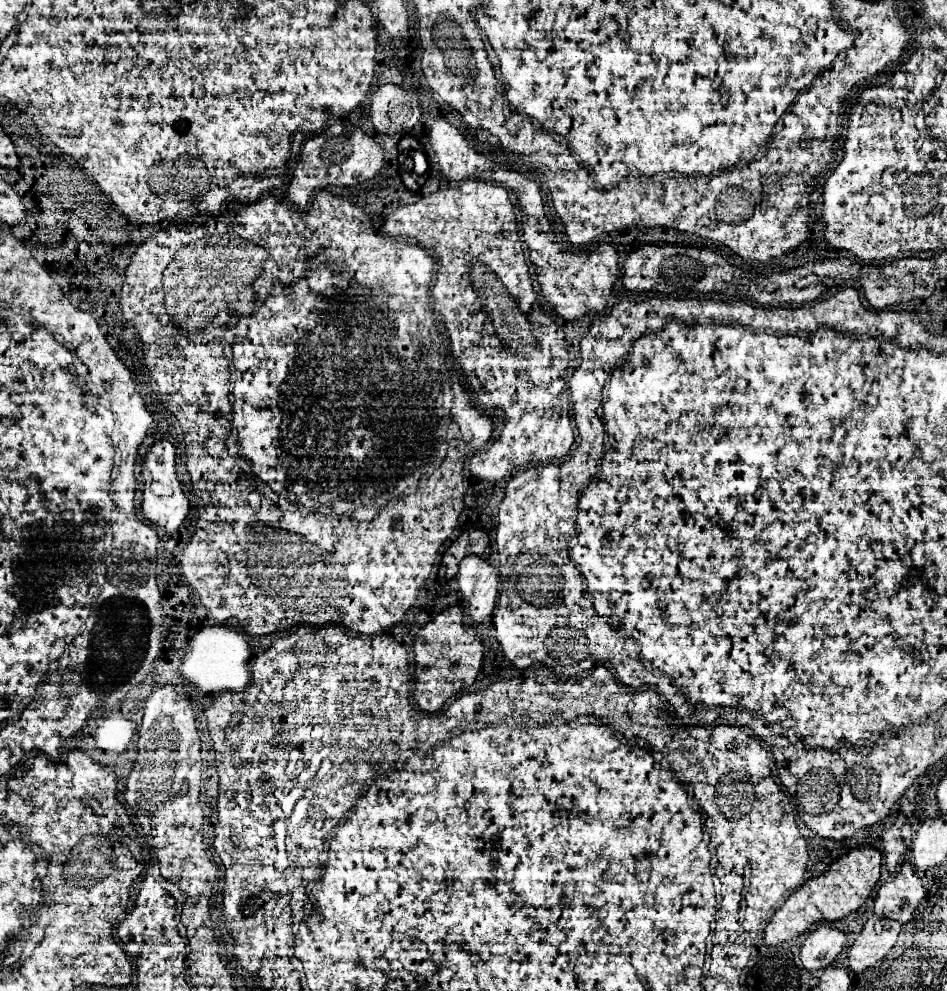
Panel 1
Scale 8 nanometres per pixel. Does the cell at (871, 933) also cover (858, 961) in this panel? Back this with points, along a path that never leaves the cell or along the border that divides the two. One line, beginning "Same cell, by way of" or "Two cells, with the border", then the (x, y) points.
Same cell, by way of (868, 948)

